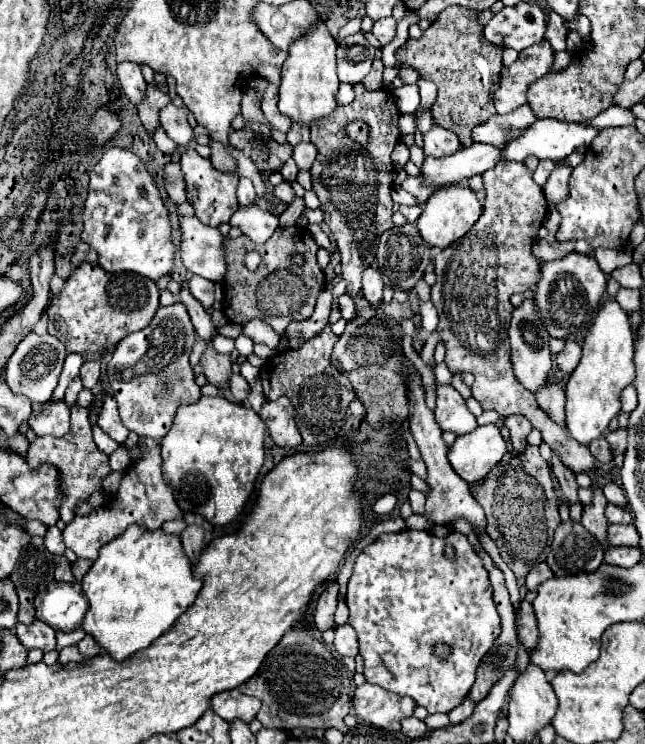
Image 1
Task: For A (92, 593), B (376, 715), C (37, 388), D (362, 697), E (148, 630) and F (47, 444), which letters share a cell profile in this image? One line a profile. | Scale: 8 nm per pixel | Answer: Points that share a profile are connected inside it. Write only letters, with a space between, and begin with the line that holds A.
A E
B D
C
F

